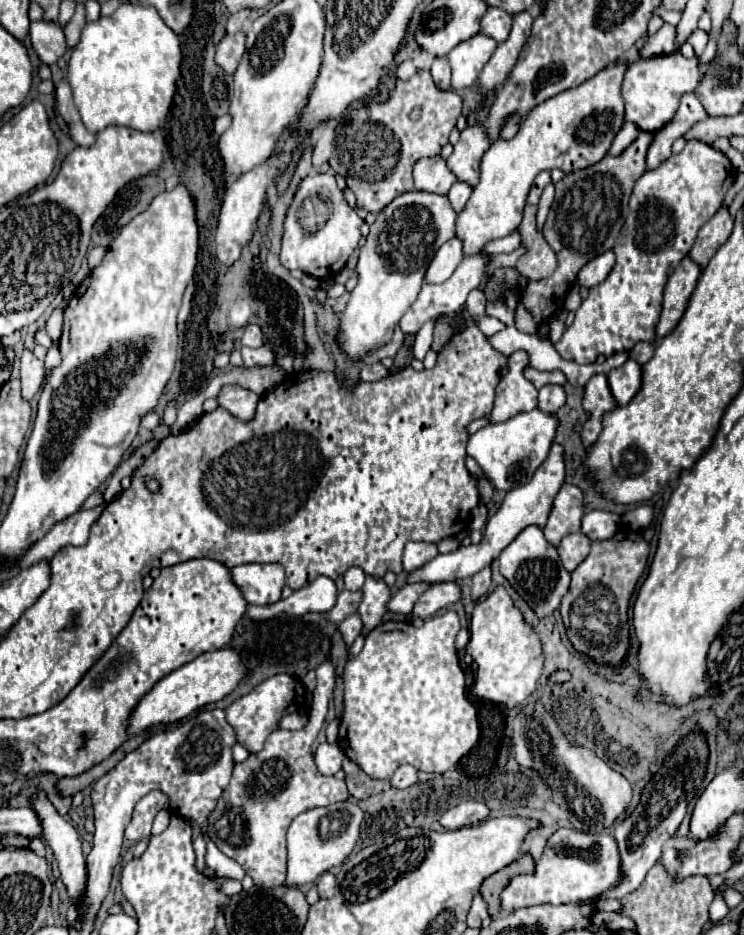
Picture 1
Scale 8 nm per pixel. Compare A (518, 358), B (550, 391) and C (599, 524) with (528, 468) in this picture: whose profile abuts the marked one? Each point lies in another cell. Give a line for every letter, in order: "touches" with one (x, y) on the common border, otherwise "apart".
A: touches (513, 416)
B: touches (545, 412)
C: apart

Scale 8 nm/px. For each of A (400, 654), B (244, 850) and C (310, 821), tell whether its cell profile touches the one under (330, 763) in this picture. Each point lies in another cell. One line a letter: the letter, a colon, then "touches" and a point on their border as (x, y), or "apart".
A: touches (340, 749)
B: touches (321, 773)
C: apart

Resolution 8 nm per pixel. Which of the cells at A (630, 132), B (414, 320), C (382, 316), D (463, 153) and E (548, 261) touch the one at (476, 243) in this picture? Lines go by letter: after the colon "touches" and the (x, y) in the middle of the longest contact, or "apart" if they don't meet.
A: touches (615, 137)
B: touches (472, 254)
C: touches (454, 224)
D: touches (479, 165)
E: touches (527, 196)

